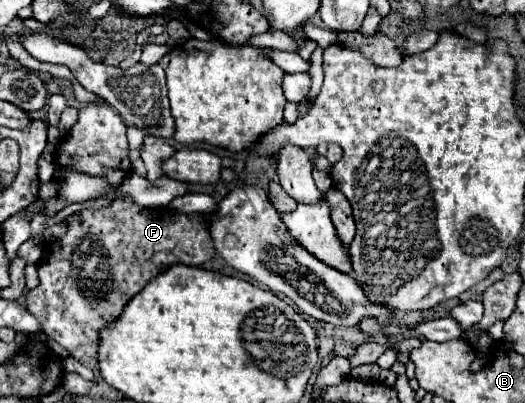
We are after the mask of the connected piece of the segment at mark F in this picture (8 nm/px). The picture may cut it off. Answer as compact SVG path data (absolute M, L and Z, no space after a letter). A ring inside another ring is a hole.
M118 198L102 210L88 208L68 216L64 222L66 222L66 234L62 238L56 238L52 244L48 244L48 248L44 248L46 258L38 262L40 284L26 292L26 308L40 322L44 334L56 340L62 348L66 348L70 356L76 358L86 368L94 368L98 362L100 330L108 322L116 320L124 310L126 302L134 294L138 294L158 272L172 266L174 262L200 266L214 256L212 240L206 228L202 226L200 218L196 214L192 216L178 214L178 212L174 214L170 208L142 210L136 208L136 204L132 204L130 200Z

